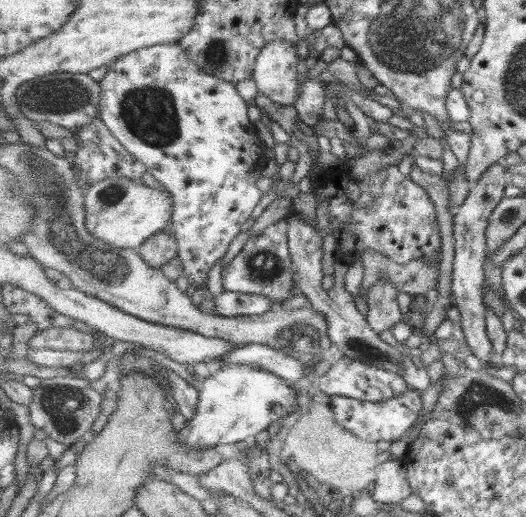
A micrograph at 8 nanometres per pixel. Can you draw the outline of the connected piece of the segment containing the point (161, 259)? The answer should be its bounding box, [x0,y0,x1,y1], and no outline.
[137,231,179,268]

